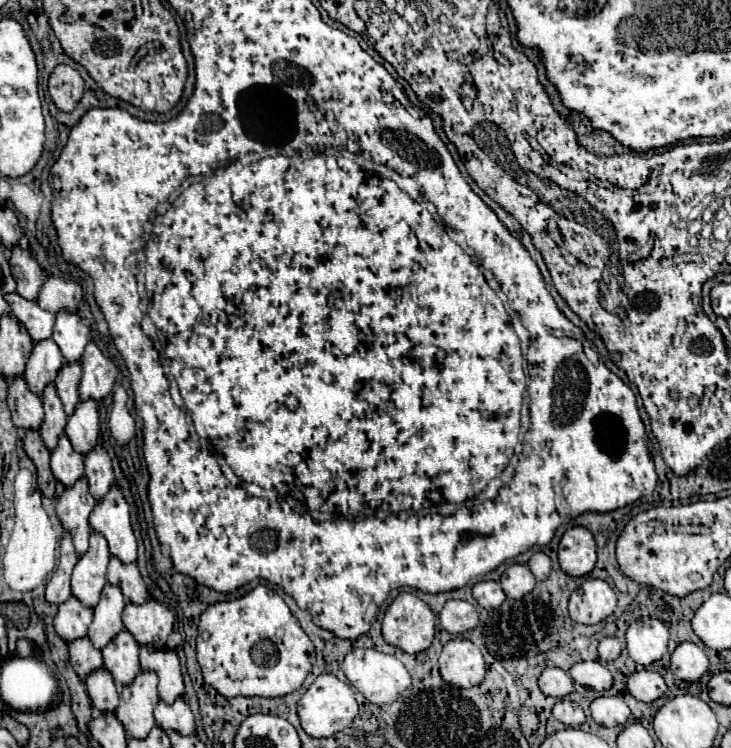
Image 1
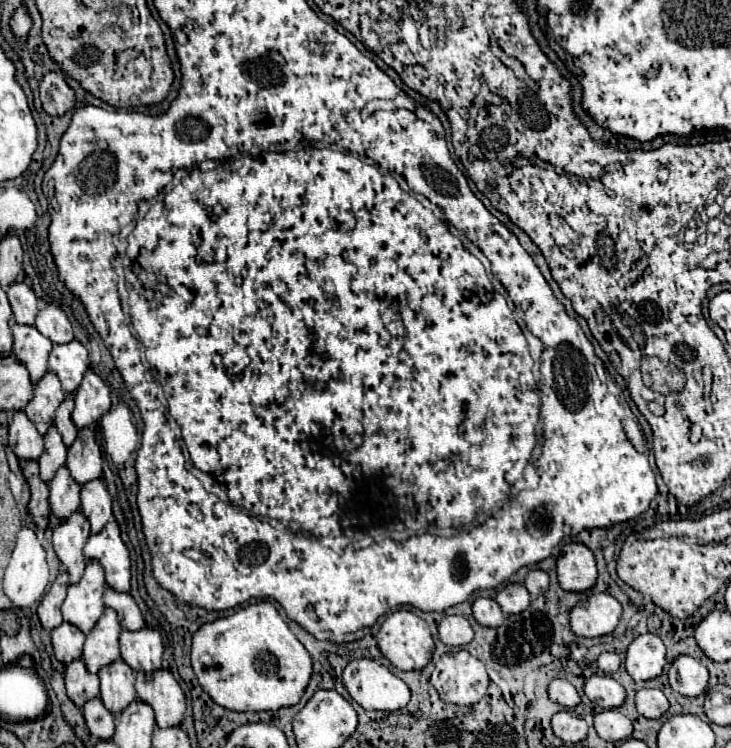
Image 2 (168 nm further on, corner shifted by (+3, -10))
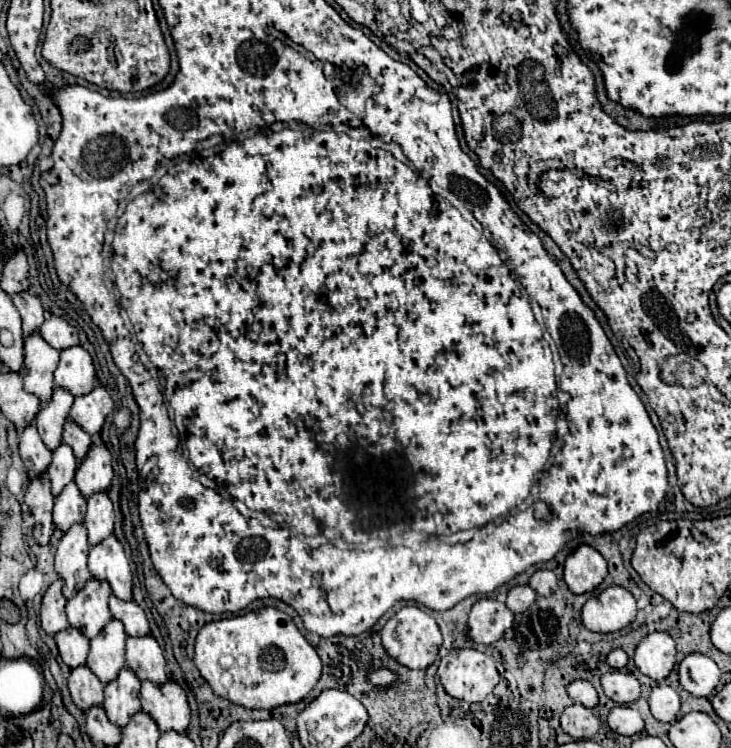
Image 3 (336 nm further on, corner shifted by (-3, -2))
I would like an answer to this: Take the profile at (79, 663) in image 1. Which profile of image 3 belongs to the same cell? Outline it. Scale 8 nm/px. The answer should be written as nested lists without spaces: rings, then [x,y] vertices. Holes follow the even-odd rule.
[[[87,666],[71,670],[69,692],[71,692],[75,706],[83,712],[89,710],[91,706],[103,704],[103,684]]]

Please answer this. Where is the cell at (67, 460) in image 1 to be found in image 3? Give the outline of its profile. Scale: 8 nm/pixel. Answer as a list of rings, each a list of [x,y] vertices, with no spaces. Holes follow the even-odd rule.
[[[75,482],[67,484],[63,492],[55,498],[55,508],[53,508],[55,528],[61,532],[67,532],[73,524],[83,522],[85,506],[87,506],[87,500],[81,496]]]

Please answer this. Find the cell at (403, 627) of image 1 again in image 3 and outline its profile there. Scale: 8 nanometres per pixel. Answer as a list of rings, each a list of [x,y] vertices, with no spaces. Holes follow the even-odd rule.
[[[405,606],[383,626],[381,642],[383,642],[383,648],[387,650],[387,654],[393,660],[397,660],[399,664],[403,664],[407,668],[415,668],[415,670],[425,670],[427,666],[431,666],[435,662],[437,652],[443,644],[443,638],[441,638],[437,622],[427,612],[423,612],[417,606]]]

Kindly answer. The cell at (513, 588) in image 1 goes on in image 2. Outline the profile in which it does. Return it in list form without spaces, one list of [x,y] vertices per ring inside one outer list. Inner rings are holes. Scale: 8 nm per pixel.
[[[507,584],[499,590],[495,600],[501,606],[503,614],[519,614],[521,610],[525,610],[525,606],[529,606],[531,594],[523,584]]]

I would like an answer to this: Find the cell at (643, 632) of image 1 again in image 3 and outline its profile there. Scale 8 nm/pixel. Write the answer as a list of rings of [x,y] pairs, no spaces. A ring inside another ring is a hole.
[[[667,632],[647,634],[635,650],[635,666],[653,680],[665,680],[675,668],[675,640]]]

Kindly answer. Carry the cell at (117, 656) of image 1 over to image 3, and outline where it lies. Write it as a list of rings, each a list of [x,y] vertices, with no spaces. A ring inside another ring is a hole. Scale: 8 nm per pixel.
[[[123,668],[119,676],[105,686],[103,708],[111,724],[125,728],[131,716],[135,716],[141,710],[139,688],[139,678],[135,678],[135,674],[131,674],[131,670],[127,668]]]

